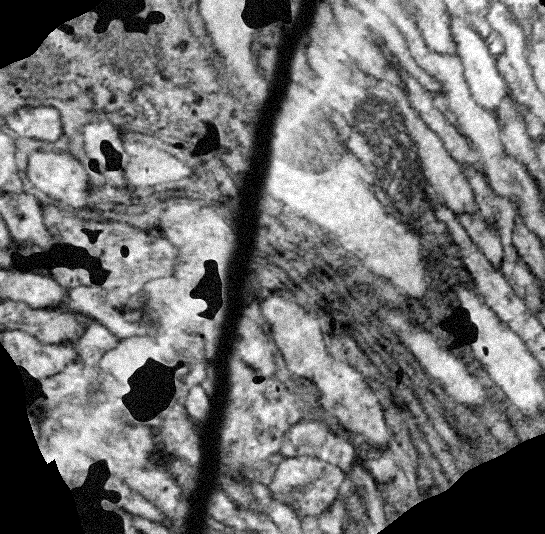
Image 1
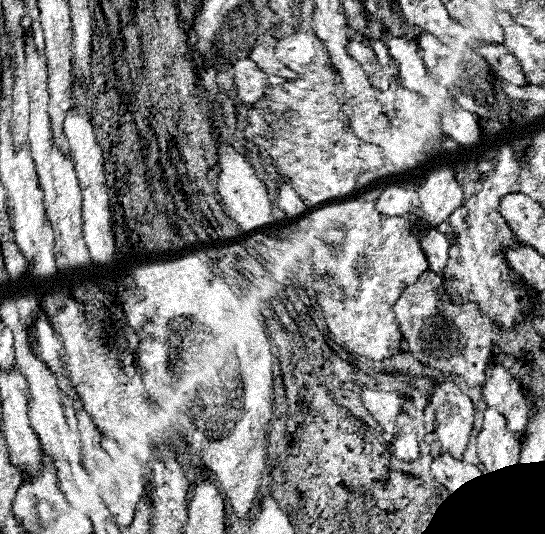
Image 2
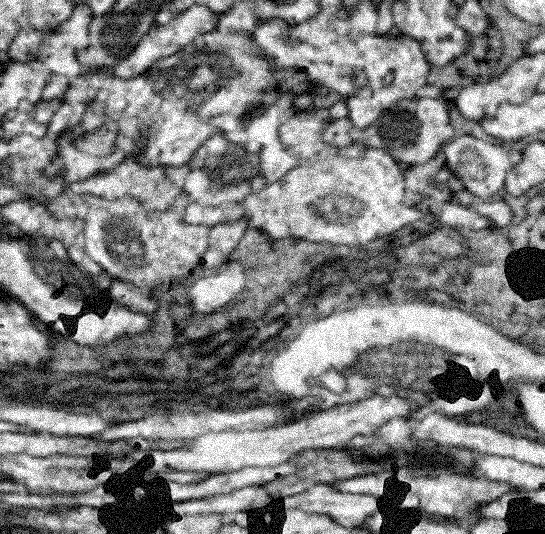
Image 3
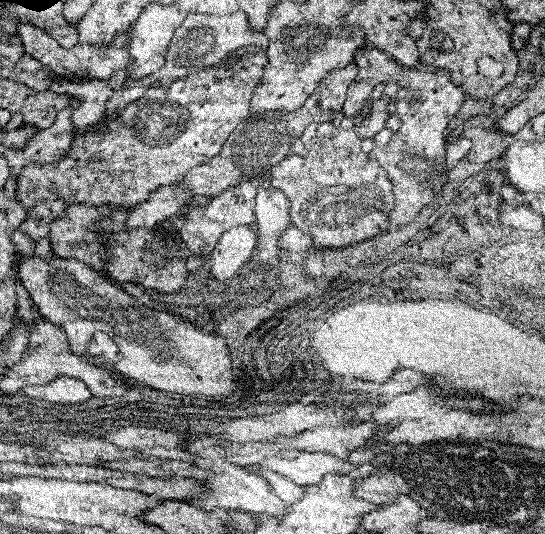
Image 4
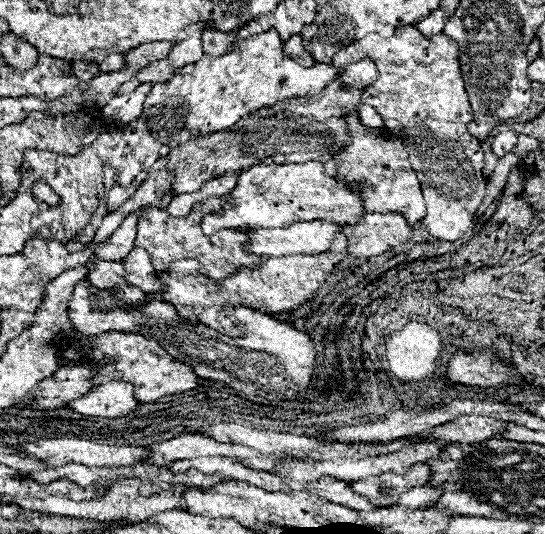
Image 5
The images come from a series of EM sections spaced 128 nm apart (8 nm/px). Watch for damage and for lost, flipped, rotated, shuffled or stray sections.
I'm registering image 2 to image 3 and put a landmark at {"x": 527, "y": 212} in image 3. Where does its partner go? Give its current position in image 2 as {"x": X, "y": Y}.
{"x": 412, "y": 491}

